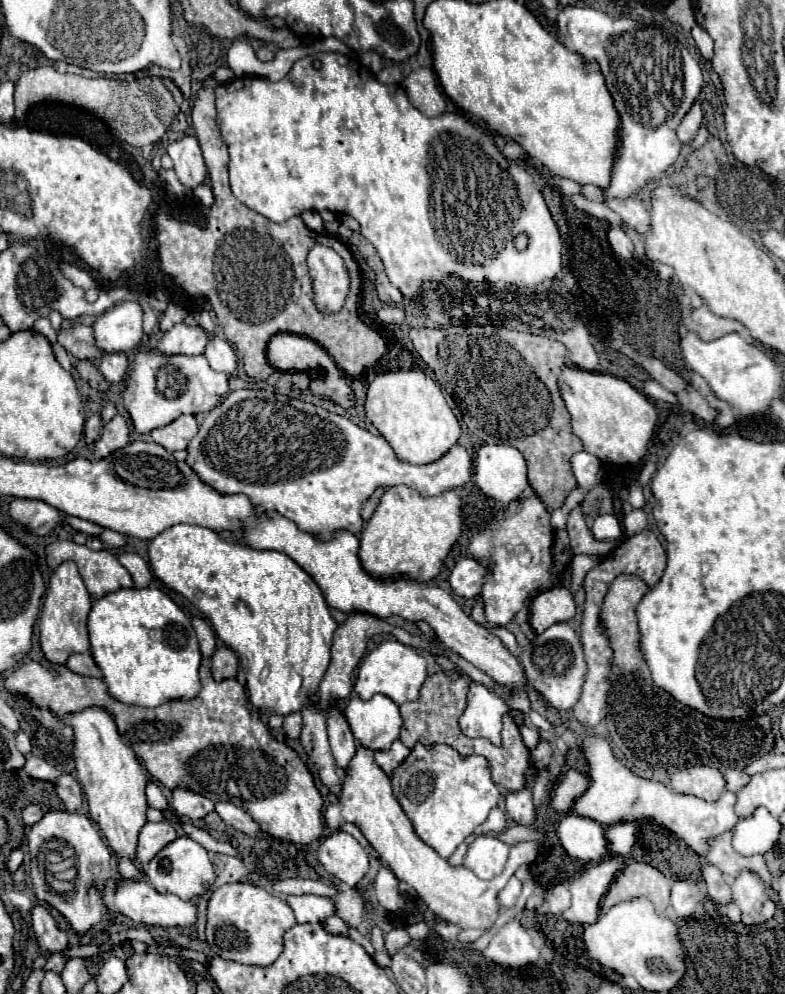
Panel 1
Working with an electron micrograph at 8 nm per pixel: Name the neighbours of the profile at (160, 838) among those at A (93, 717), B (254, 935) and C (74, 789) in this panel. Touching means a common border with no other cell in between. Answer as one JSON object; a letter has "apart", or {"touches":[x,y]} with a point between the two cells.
{"A":{"touches":[137,841]},"B":"apart","C":"apart"}

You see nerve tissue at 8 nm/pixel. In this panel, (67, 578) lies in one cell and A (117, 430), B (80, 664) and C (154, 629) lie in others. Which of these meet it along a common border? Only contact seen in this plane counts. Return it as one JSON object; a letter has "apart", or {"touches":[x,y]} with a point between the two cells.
{"A":"apart","B":{"touches":[73,653]},"C":{"touches":[86,626]}}

